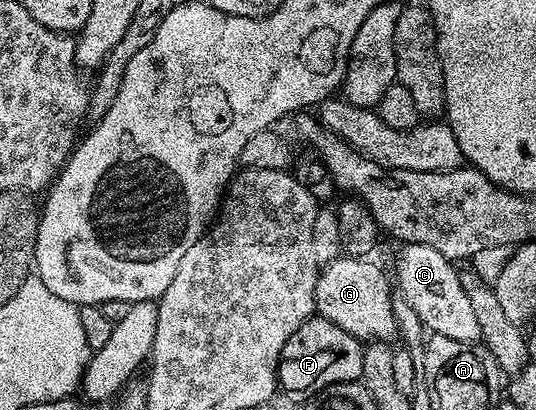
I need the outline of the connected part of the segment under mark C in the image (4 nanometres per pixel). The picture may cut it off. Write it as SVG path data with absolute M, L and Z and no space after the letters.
M408 243L401 248L398 264L394 267L393 278L396 280L397 294L420 317L423 328L427 332L452 337L456 341L477 343L481 340L480 321L476 321L476 312L468 302L468 293L464 285L460 285L460 271L451 260L445 259L436 249L429 245Z

